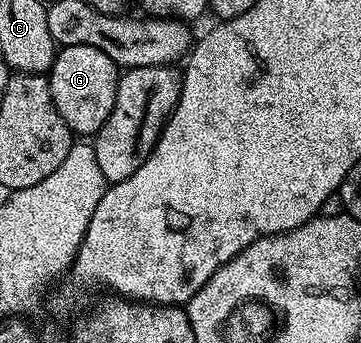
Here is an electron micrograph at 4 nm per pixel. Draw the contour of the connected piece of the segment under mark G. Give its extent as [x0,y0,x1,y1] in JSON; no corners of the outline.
[49,46,120,136]

